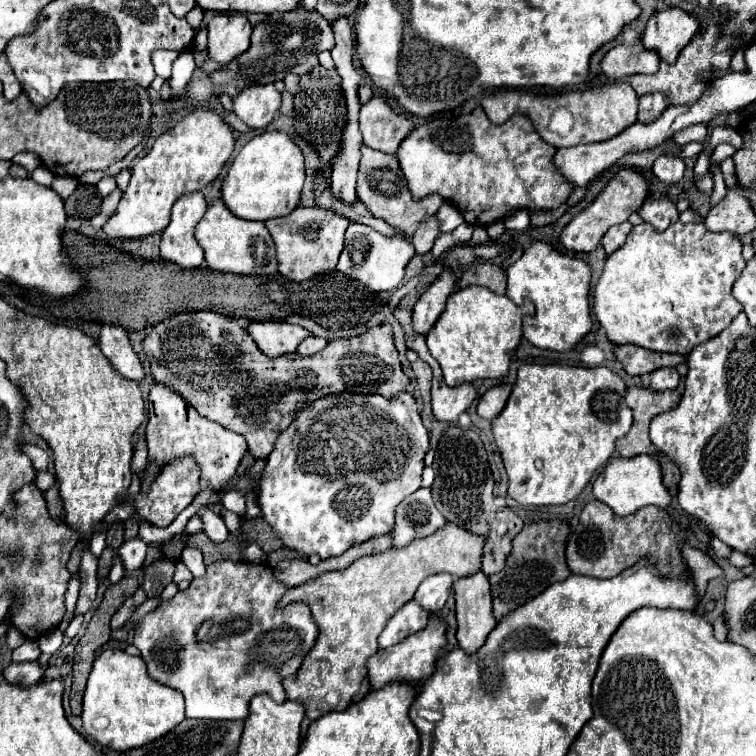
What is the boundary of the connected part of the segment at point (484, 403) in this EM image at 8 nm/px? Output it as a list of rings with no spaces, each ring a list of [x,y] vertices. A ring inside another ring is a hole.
[[[498,384],[494,388],[490,388],[488,392],[484,392],[484,396],[478,402],[478,416],[492,420],[496,418],[496,414],[500,414],[500,408],[504,408],[508,396],[510,396],[512,386],[510,384]]]

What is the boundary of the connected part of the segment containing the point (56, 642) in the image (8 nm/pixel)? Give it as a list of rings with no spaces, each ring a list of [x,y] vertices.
[[[55,629],[40,636],[39,648],[41,653],[53,654],[63,643],[64,635],[60,630]]]

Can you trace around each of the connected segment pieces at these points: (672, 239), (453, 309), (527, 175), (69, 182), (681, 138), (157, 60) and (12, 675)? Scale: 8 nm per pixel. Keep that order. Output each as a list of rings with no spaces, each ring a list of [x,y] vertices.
[[[642,222],[630,230],[622,248],[608,254],[594,288],[592,310],[600,326],[606,330],[608,340],[614,344],[634,344],[654,352],[686,356],[696,344],[720,334],[742,310],[742,304],[730,294],[730,290],[744,264],[742,242],[732,232],[710,232],[704,224],[682,222],[658,232],[652,224]]]
[[[468,286],[452,292],[446,308],[426,334],[430,354],[442,368],[448,386],[460,386],[476,378],[500,378],[508,372],[510,356],[522,336],[522,316],[532,312],[532,304],[516,306],[506,296],[496,296],[488,288]]]
[[[476,108],[454,120],[432,120],[416,126],[400,142],[396,156],[414,200],[438,192],[462,212],[468,224],[488,226],[512,210],[550,210],[568,198],[572,184],[560,180],[552,168],[552,152],[556,150],[536,134],[526,116],[514,114],[496,126],[482,108]]]
[[[56,176],[54,182],[52,182],[52,188],[62,196],[62,200],[66,200],[66,198],[74,192],[76,184],[78,184],[76,178],[70,178],[70,176]]]
[[[694,124],[694,126],[688,126],[686,130],[676,132],[672,138],[674,138],[678,144],[684,146],[684,144],[688,144],[688,142],[704,142],[706,132],[708,132],[708,126],[706,126],[706,124]]]
[[[154,50],[152,52],[152,64],[154,64],[154,70],[160,78],[168,80],[170,78],[170,68],[172,68],[172,62],[180,56],[180,52],[172,52],[172,50]]]
[[[32,662],[32,664],[10,664],[4,670],[4,678],[10,684],[16,684],[16,686],[32,686],[32,684],[36,684],[42,678],[42,674],[44,672],[40,670],[38,662]]]

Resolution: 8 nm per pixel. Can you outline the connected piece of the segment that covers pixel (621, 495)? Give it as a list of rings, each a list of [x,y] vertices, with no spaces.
[[[638,454],[634,458],[622,458],[614,456],[594,478],[592,482],[592,494],[596,500],[608,504],[618,516],[632,514],[648,504],[654,504],[658,508],[666,508],[670,504],[670,494],[666,486],[662,484],[662,472],[660,464],[656,464],[656,458],[648,454]]]

